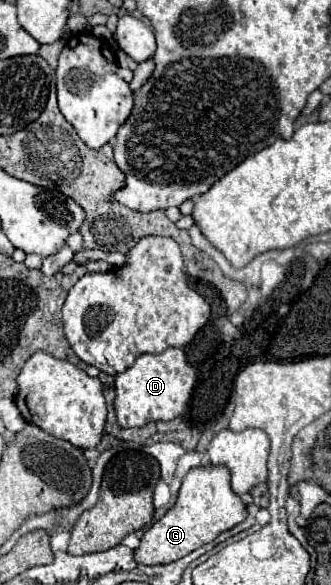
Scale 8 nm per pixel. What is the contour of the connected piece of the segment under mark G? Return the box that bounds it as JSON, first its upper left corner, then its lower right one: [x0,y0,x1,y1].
[135,464,247,564]

